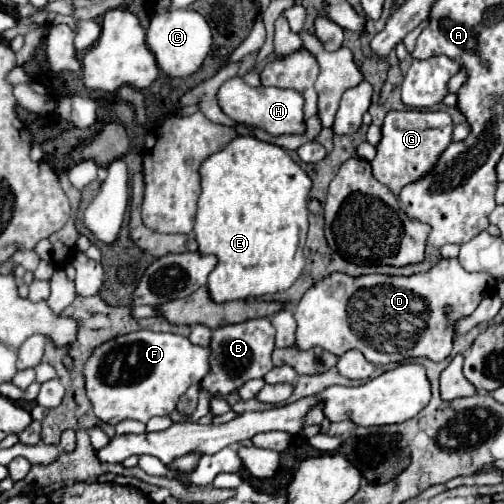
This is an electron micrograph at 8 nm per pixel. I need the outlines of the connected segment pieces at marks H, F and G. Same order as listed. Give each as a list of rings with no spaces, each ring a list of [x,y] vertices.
[[[232,77],[224,81],[216,93],[220,109],[234,121],[244,125],[254,125],[270,135],[286,135],[286,133],[304,133],[304,117],[302,117],[302,105],[304,99],[294,89],[278,89],[278,87],[250,87],[240,77]]]
[[[136,331],[116,337],[90,355],[84,365],[86,393],[100,421],[116,425],[126,419],[148,423],[156,415],[170,415],[176,401],[210,371],[210,349],[196,347],[186,337],[172,333]]]
[[[390,111],[382,125],[382,139],[376,145],[376,157],[372,159],[372,175],[390,187],[398,197],[402,187],[422,179],[434,169],[444,149],[452,143],[454,123],[446,111]]]

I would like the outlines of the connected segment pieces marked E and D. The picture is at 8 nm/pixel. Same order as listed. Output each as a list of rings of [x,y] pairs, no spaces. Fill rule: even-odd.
[[[236,137],[230,145],[210,155],[202,167],[202,195],[194,235],[200,255],[216,255],[218,263],[208,277],[208,293],[214,303],[226,303],[248,297],[272,295],[288,289],[304,269],[304,241],[308,231],[308,193],[310,177],[278,145],[256,137]]]
[[[442,259],[428,273],[418,273],[412,277],[386,277],[386,275],[350,277],[344,273],[332,273],[314,283],[292,311],[298,323],[296,345],[300,349],[322,347],[334,355],[344,355],[350,349],[358,349],[372,365],[402,363],[414,357],[442,361],[452,351],[454,335],[450,325],[458,317],[470,315],[484,297],[492,297],[494,293],[496,293],[496,279],[492,275],[468,273],[458,259]],[[446,305],[452,307],[450,315],[444,313]]]

